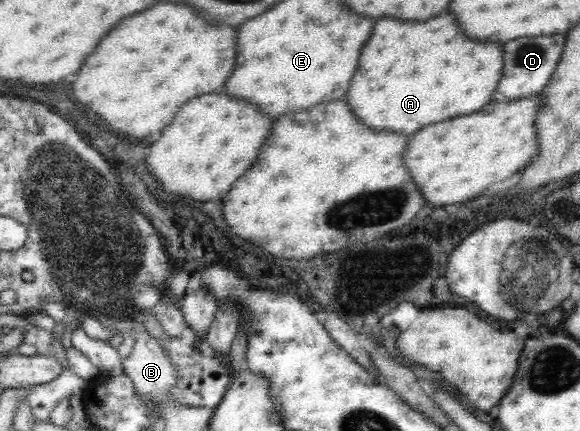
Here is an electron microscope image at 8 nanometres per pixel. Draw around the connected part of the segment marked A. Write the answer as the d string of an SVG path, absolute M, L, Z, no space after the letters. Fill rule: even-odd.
M438 16L433 20L402 21L394 17L382 17L375 22L375 28L359 54L358 66L351 78L347 96L343 98L350 105L351 113L369 128L383 128L413 136L423 127L451 120L452 117L479 112L491 102L491 96L498 87L503 50L499 44L481 44L461 34L451 16Z

